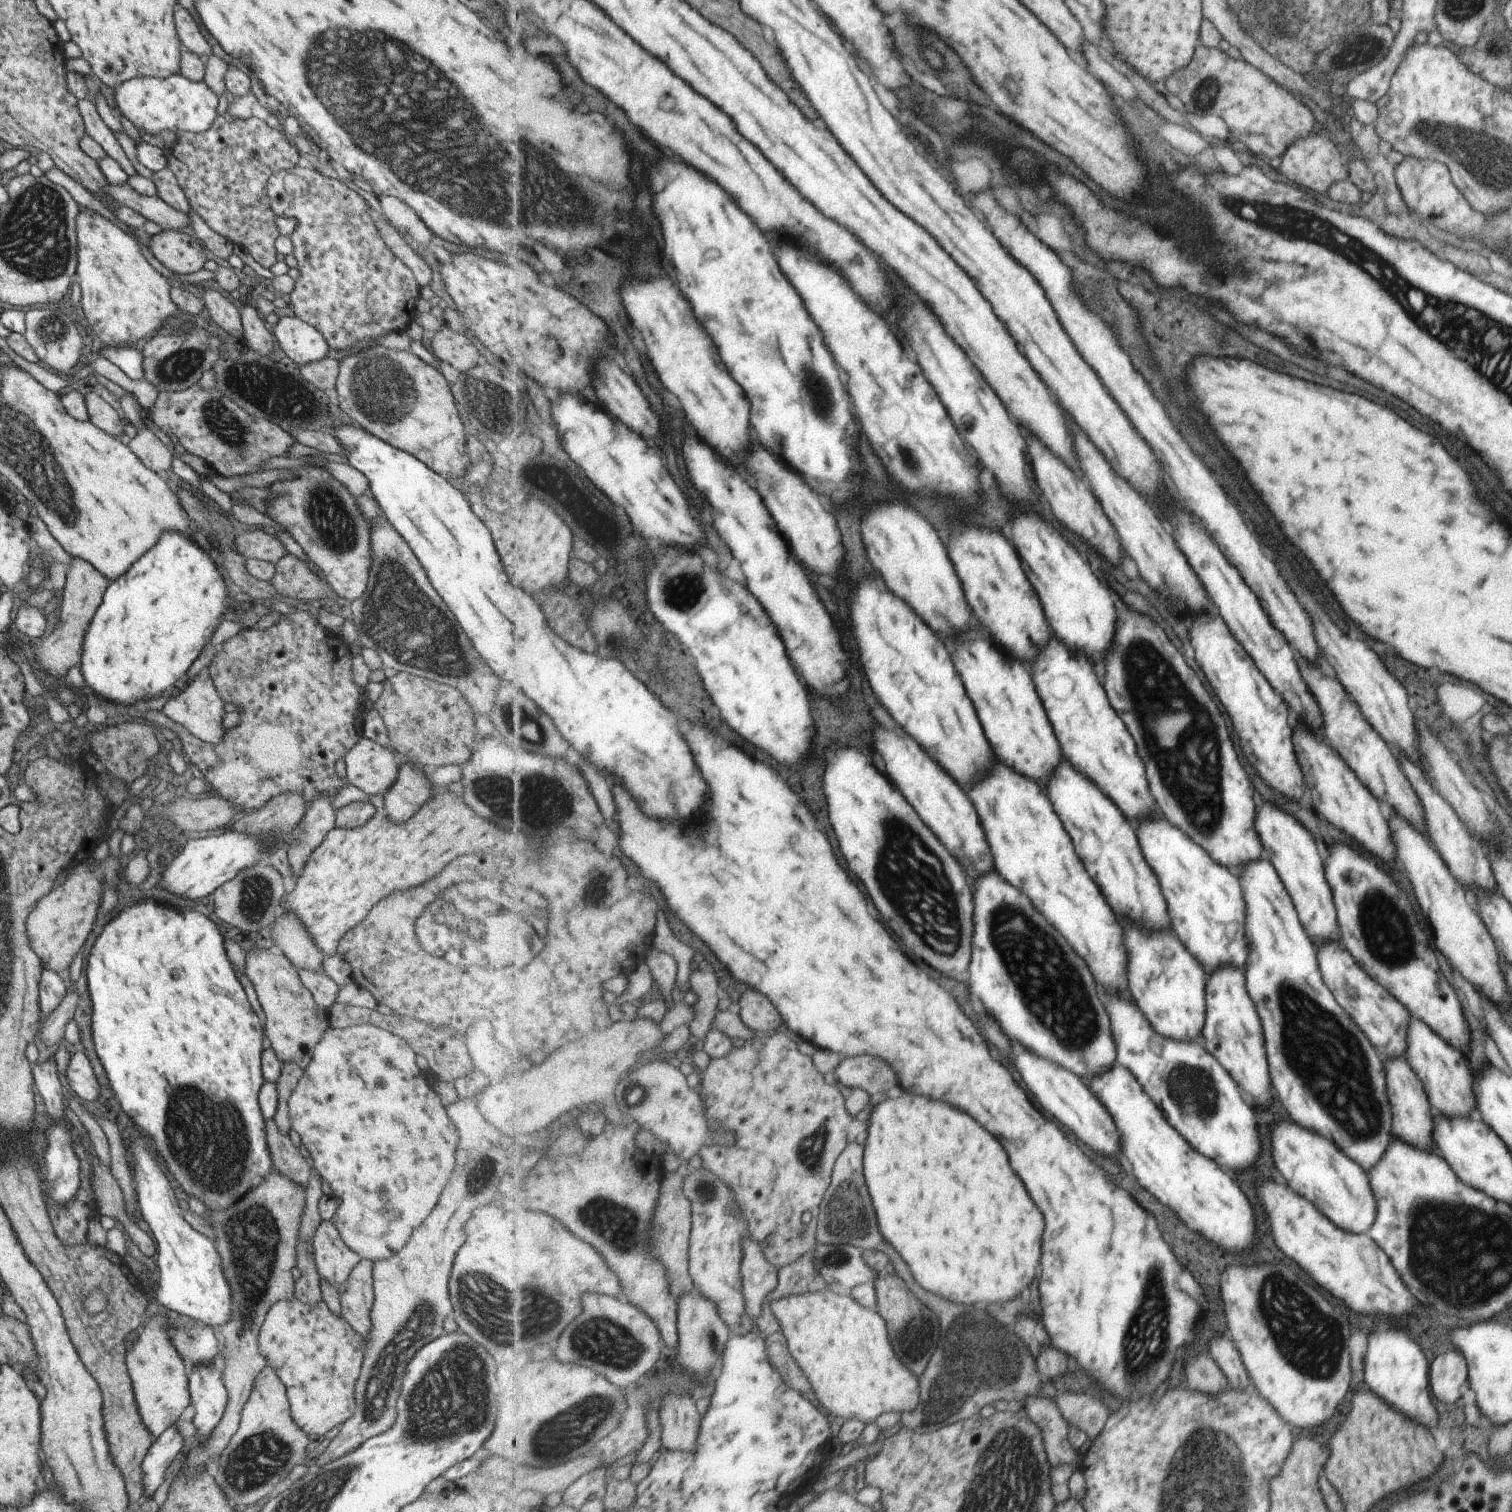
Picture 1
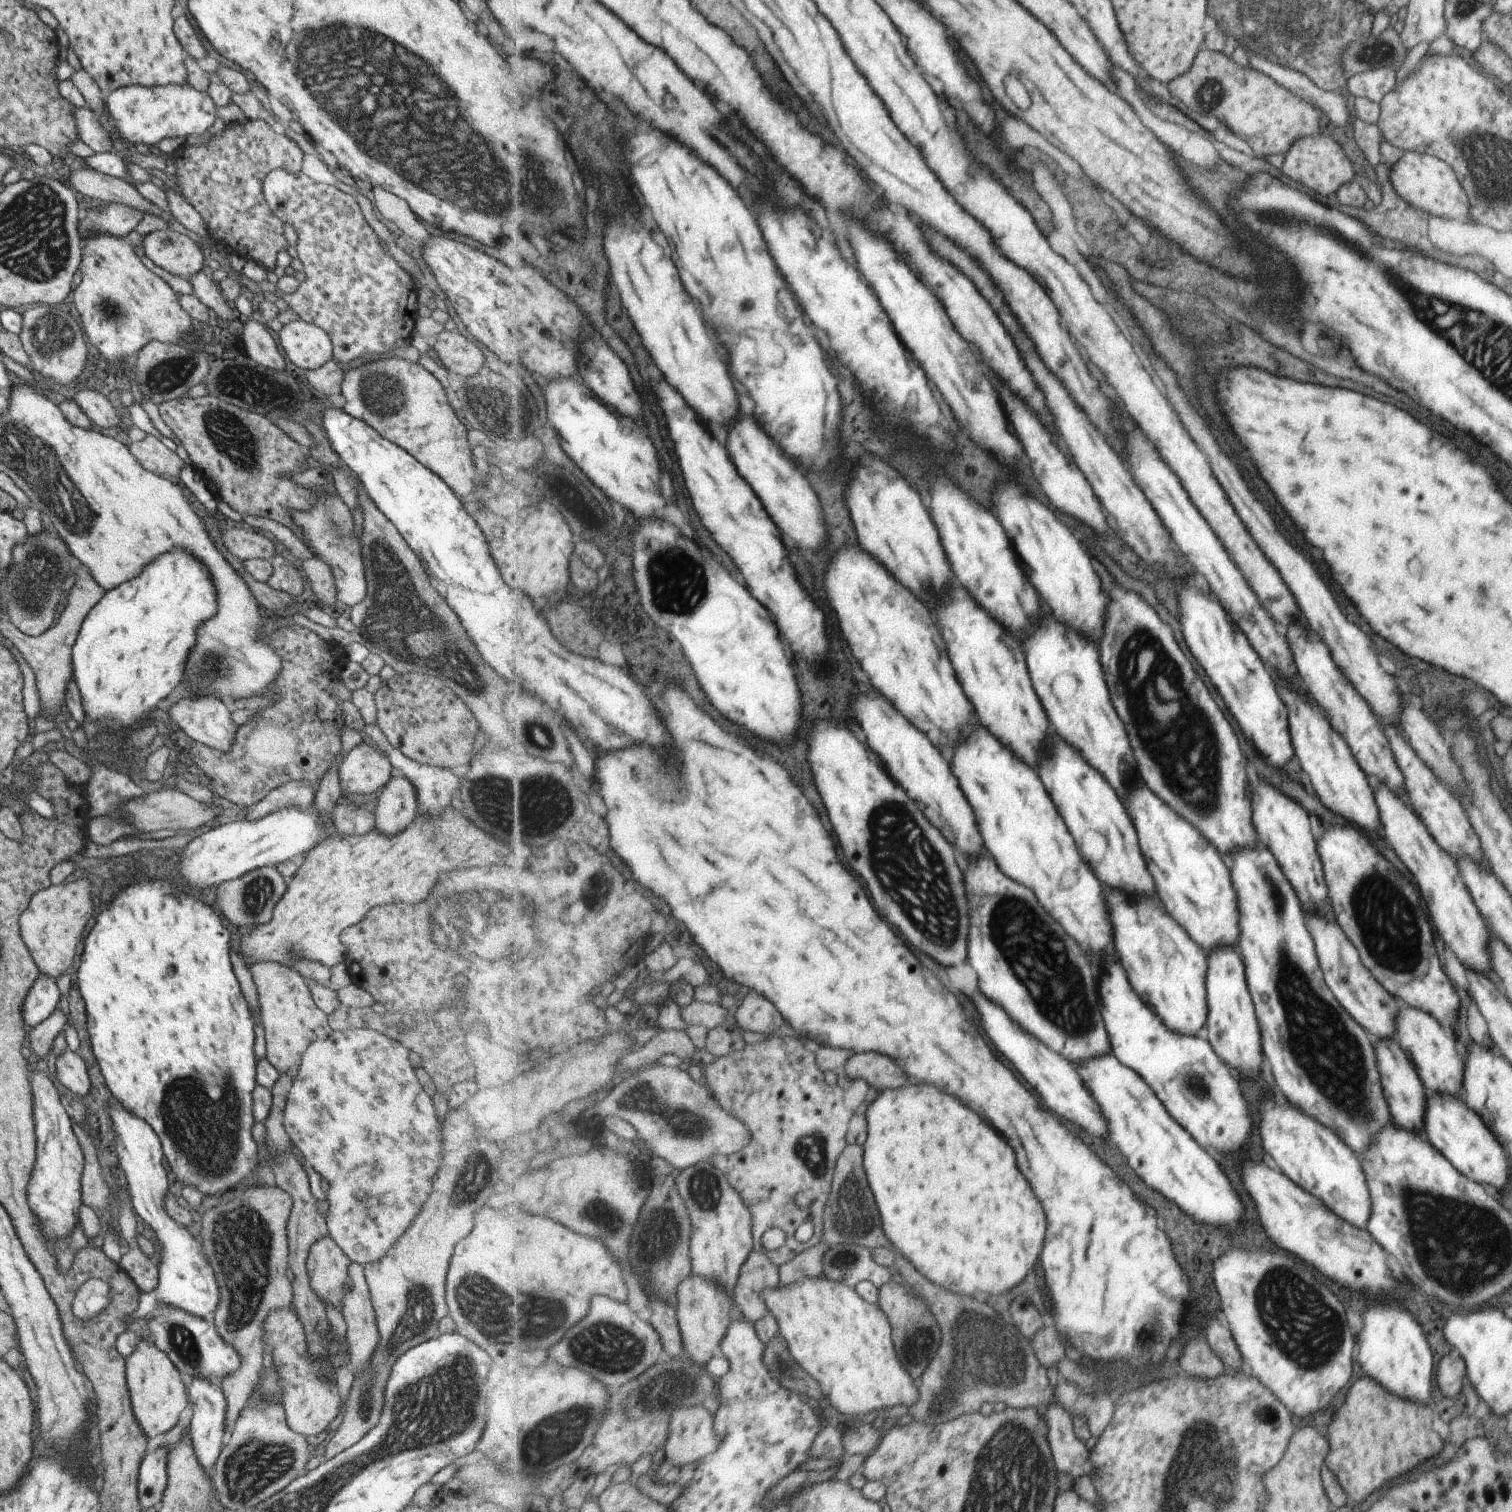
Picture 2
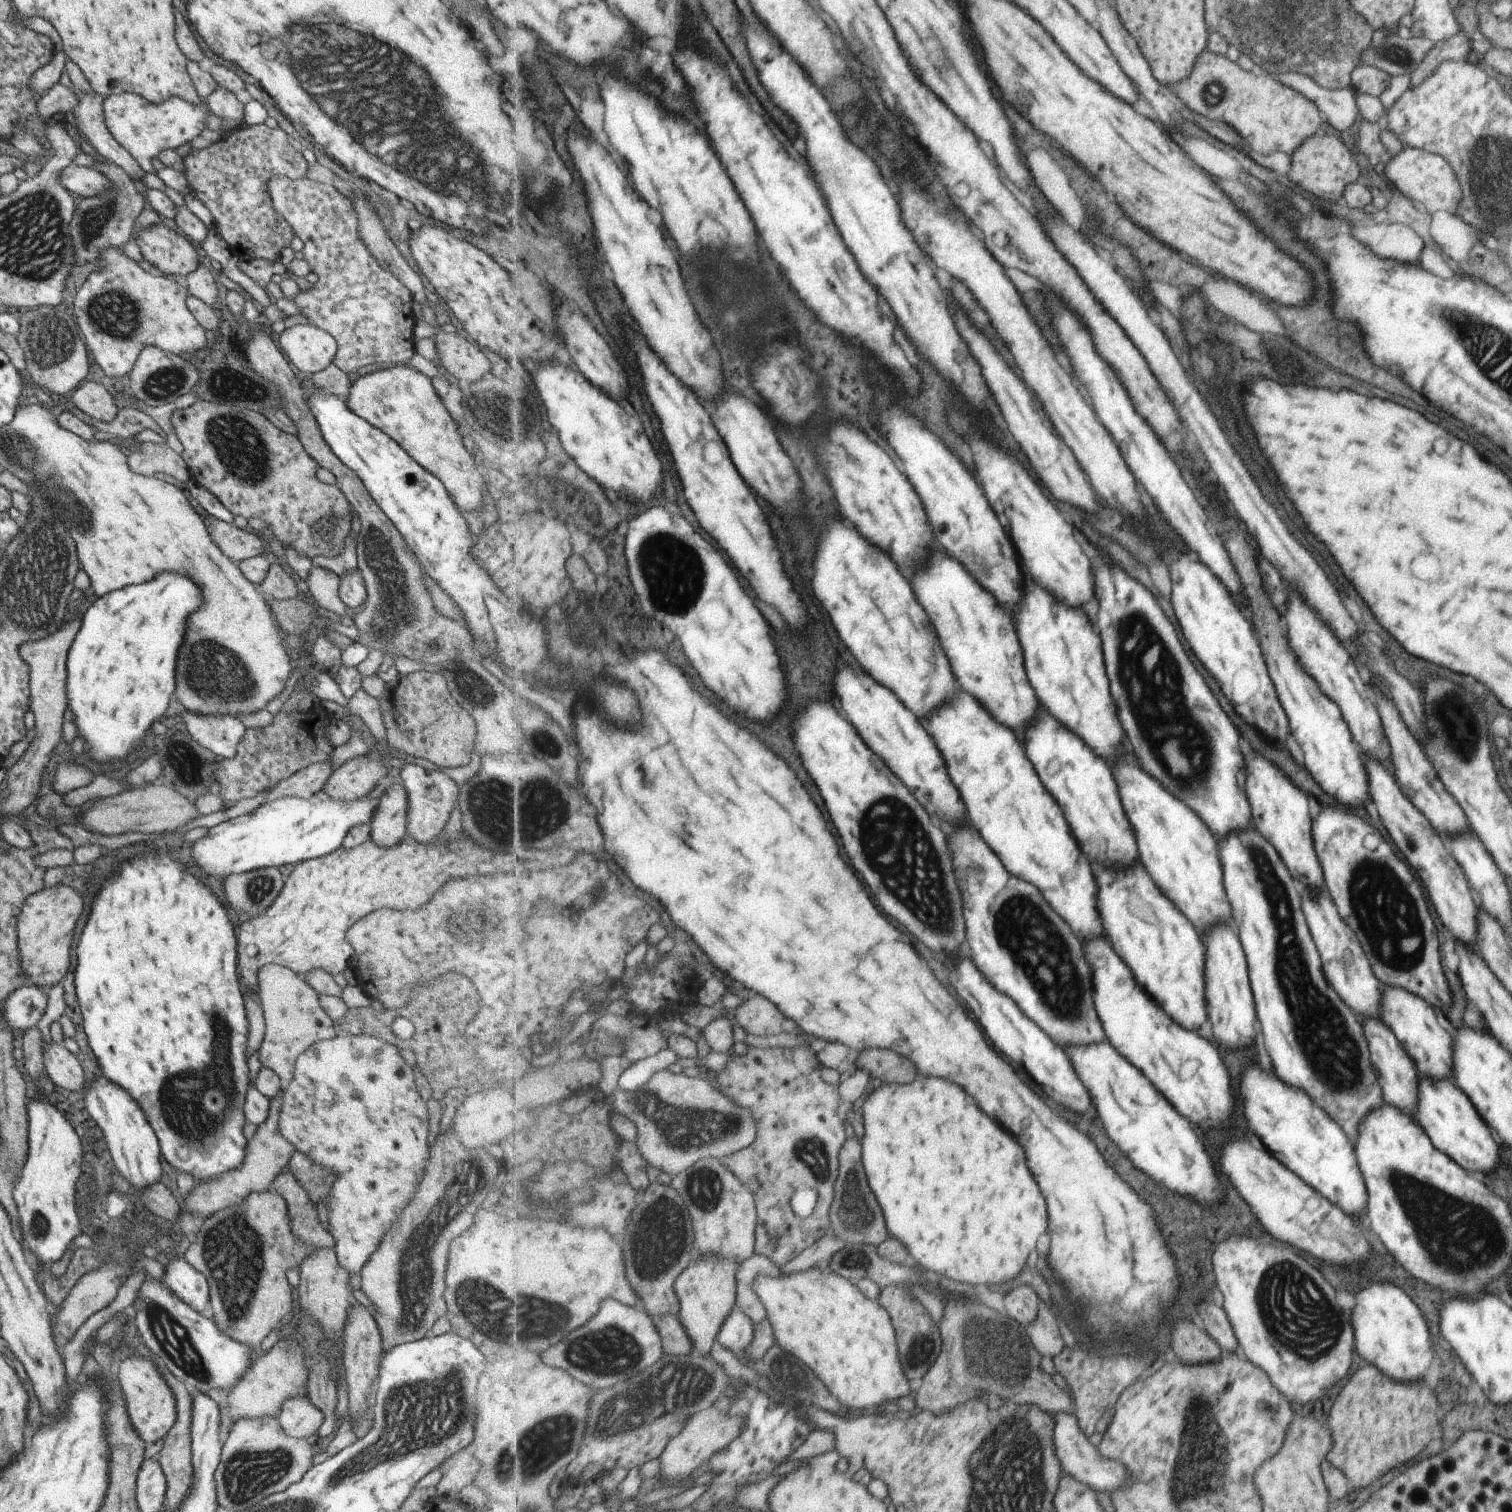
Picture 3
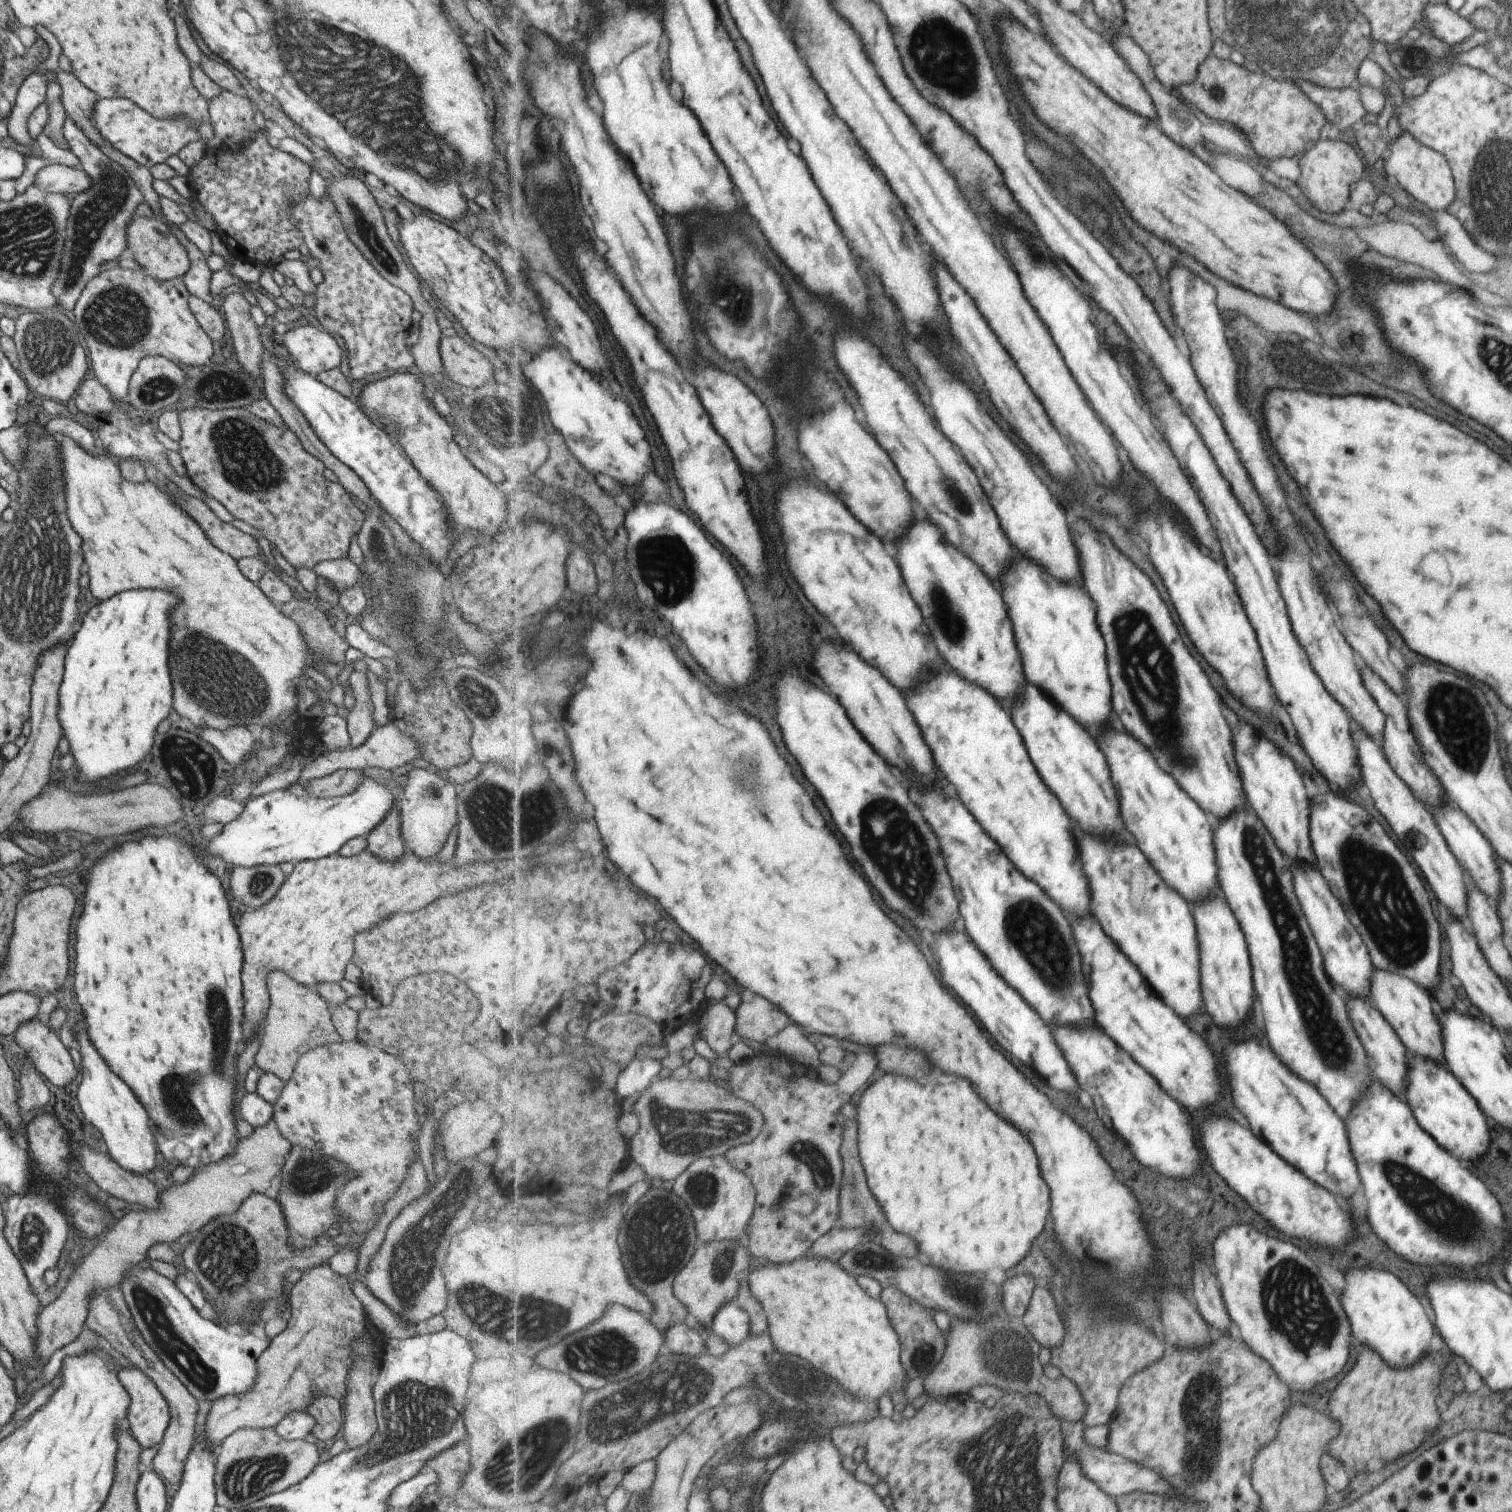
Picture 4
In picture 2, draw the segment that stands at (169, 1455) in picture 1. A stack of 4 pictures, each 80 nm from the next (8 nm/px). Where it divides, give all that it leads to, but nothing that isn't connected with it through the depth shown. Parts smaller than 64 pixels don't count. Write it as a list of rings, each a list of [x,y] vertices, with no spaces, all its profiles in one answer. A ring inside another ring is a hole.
[[[157,1446],[142,1457],[138,1467],[137,1497],[142,1510],[157,1507],[166,1488],[166,1463],[171,1446]]]

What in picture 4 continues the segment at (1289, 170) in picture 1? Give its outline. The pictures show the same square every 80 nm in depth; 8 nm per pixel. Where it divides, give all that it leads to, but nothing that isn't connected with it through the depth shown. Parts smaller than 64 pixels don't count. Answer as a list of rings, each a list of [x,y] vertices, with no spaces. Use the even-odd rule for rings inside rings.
[[[1323,139],[1307,147],[1297,161],[1299,176],[1290,185],[1298,192],[1305,195],[1311,204],[1319,210],[1328,213],[1337,213],[1343,209],[1343,204],[1348,200],[1349,186],[1356,183],[1363,172],[1361,160],[1351,150],[1351,145],[1345,144],[1340,139],[1336,141]]]

